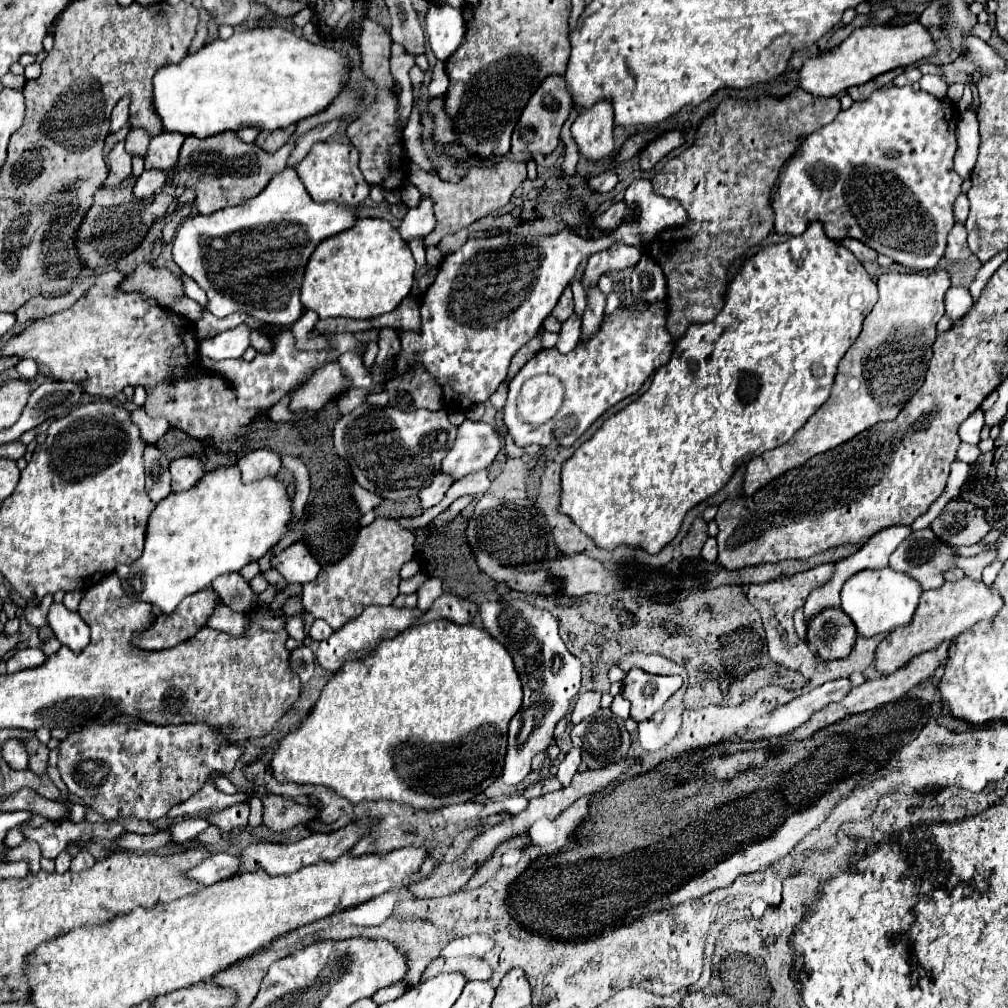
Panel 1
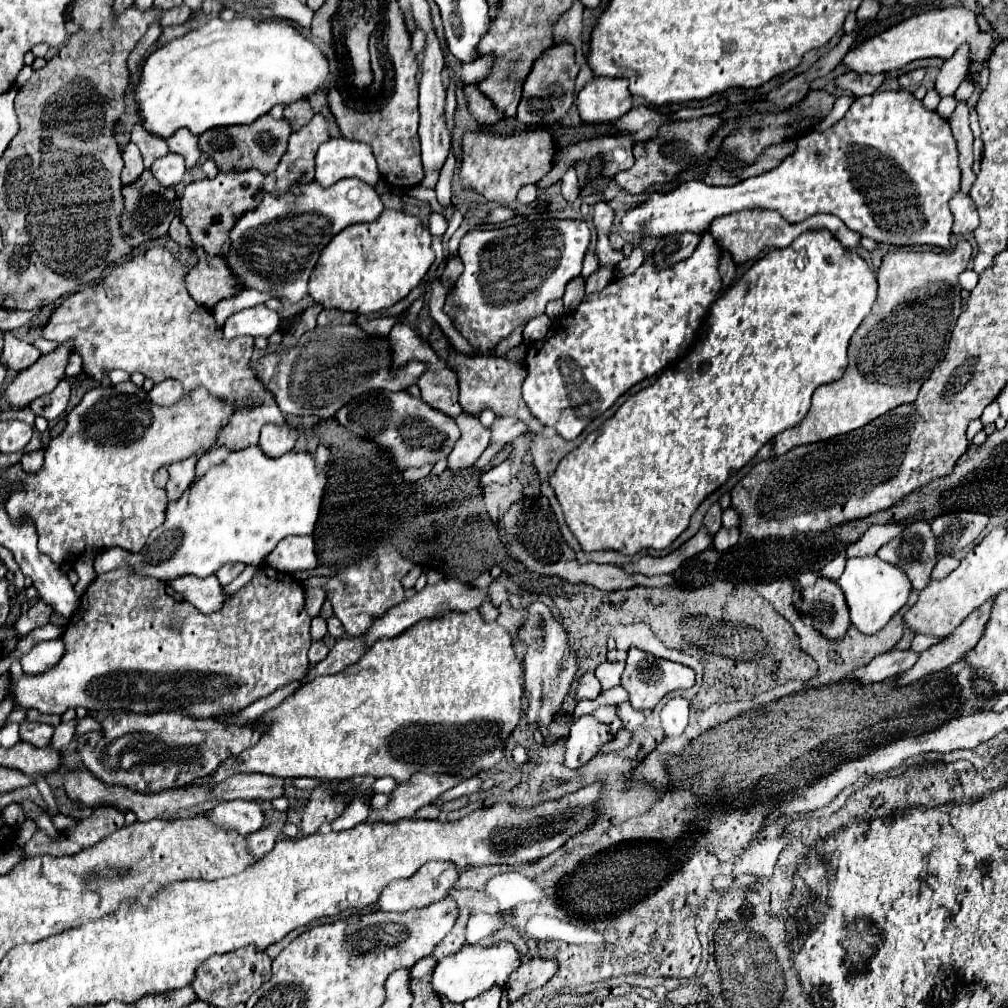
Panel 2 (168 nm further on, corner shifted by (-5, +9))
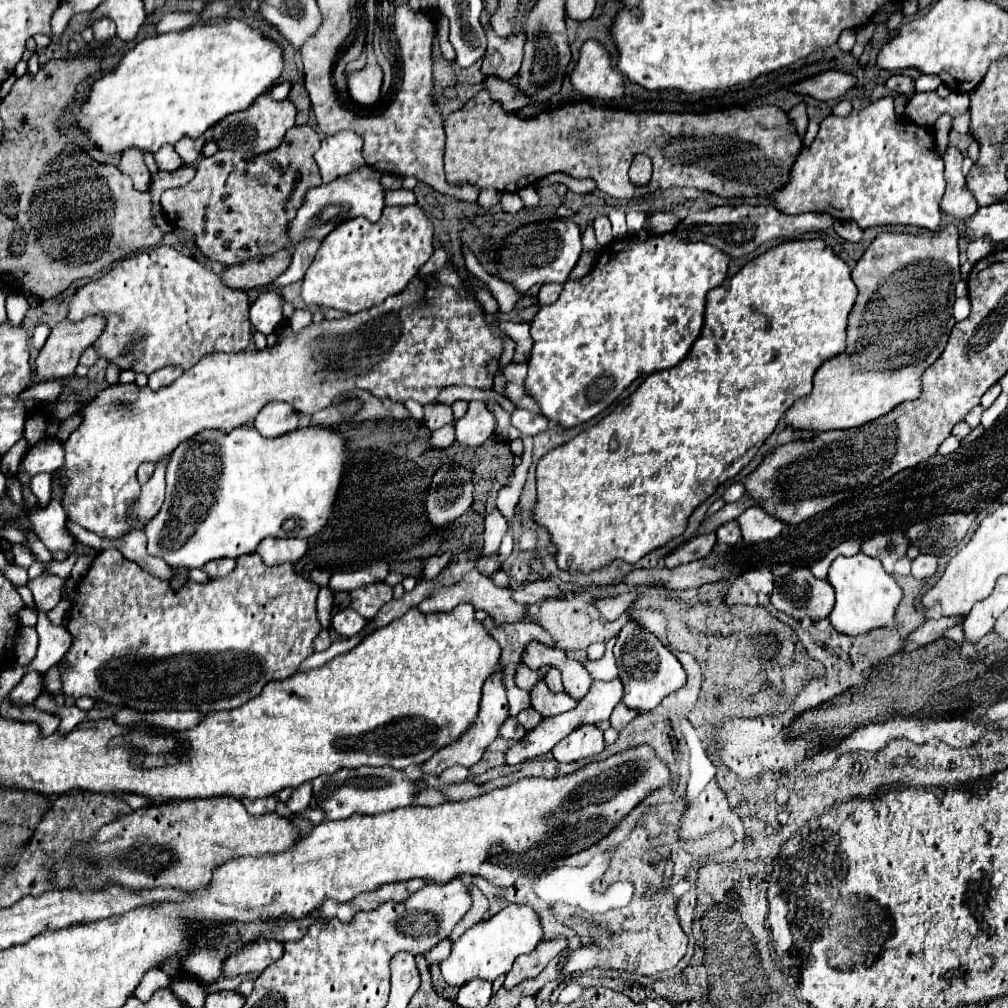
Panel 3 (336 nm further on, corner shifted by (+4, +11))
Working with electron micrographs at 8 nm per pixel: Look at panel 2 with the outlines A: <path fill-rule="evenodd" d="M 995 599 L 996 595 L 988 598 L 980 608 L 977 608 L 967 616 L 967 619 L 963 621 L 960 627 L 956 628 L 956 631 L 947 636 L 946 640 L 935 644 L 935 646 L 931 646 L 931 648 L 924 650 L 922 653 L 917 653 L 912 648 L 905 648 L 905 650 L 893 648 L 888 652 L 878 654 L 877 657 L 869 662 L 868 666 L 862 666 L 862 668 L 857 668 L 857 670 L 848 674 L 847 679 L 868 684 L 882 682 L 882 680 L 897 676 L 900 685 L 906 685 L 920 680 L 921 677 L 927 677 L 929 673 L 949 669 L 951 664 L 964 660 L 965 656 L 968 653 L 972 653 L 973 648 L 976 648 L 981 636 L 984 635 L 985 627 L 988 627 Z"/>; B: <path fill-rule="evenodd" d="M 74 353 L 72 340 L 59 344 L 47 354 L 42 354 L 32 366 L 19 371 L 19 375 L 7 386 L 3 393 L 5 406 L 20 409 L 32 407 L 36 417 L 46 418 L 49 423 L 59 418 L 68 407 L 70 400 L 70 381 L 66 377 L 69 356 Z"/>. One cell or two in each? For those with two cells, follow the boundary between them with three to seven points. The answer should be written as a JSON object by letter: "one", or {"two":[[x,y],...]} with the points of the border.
{"A":{"two":[[920,653],[919,657],[908,669],[896,675]]},"B":{"two":[[66,378],[51,391],[37,397],[31,405]]}}

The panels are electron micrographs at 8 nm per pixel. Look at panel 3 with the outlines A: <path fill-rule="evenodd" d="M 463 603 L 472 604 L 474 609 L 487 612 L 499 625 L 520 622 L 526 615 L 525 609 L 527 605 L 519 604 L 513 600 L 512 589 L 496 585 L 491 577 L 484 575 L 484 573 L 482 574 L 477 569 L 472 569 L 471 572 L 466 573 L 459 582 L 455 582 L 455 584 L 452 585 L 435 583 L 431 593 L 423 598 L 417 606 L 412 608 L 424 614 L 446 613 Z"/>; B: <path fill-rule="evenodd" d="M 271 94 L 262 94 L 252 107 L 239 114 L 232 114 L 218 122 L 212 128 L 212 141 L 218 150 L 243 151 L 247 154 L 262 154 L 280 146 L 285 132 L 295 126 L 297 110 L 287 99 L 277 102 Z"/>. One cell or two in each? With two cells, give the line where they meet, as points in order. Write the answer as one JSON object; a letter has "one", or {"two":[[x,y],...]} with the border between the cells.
{"A":"one","B":"one"}

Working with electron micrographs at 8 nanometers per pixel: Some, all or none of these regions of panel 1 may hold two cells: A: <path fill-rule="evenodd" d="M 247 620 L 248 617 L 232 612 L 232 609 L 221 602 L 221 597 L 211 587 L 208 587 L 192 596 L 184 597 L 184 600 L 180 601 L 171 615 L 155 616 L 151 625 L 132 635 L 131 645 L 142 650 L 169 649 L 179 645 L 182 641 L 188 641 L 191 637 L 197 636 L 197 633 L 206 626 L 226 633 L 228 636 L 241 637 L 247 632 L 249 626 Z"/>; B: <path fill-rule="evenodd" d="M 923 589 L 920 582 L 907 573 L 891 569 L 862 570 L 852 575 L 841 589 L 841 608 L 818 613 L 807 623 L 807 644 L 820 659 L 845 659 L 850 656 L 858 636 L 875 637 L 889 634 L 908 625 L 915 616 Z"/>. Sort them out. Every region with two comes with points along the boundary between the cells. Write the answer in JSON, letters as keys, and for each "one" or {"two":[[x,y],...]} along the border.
{"A":{"two":[[221,602],[215,608],[207,625]]},"B":{"two":[[841,608],[853,623],[858,635]]}}

